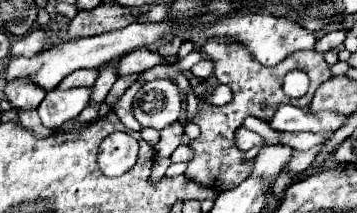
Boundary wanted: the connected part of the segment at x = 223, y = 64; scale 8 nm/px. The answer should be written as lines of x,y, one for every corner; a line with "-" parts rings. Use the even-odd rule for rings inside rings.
206,43
202,51
208,55
208,59
214,61
216,79
220,83
226,83
232,89
234,99
222,107
200,105
198,115
194,117
194,123
198,123
200,127
200,137
190,141
194,157
188,161
186,177
196,181
198,185
216,187
218,191
224,191
224,189
236,187
242,179
246,179
246,173
250,173
250,167
252,167
252,161
244,161
244,153
234,143
234,131
242,125
244,117
254,115
266,121
270,119
270,115
274,115
274,107
278,107
278,103
294,103
298,107
306,107
312,101
314,91
324,81
332,79
332,73
330,73
330,65
324,61
324,55
318,51
296,51
294,55
286,57
282,63
274,67
264,67
256,63
254,59
250,59
250,55
246,55
246,49
238,47
236,43
-
294,69
302,69
310,77
310,89
300,99
290,99
282,91
284,75

